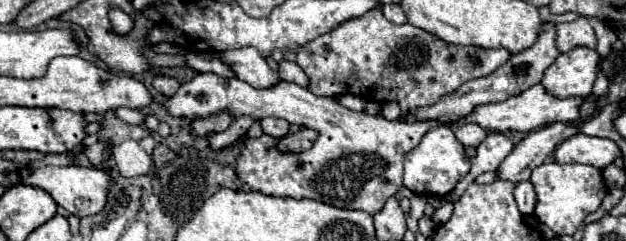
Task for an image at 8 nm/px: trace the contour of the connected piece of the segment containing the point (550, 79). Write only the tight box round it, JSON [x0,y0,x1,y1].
[540,47,598,99]

